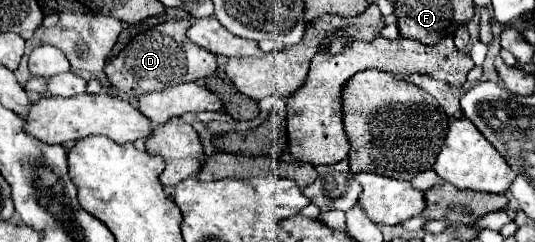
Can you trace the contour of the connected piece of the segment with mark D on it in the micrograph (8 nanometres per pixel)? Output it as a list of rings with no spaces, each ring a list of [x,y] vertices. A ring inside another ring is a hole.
[[[170,20],[132,38],[130,44],[104,68],[110,86],[128,96],[142,96],[180,82],[194,82],[212,76],[216,72],[216,56],[190,42],[186,36],[188,28],[190,20]]]

